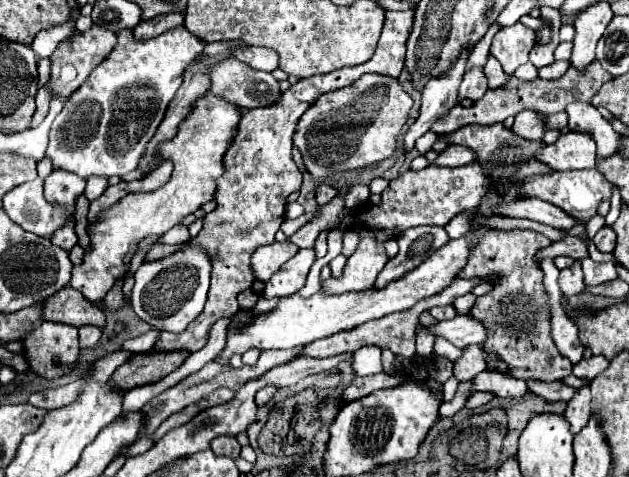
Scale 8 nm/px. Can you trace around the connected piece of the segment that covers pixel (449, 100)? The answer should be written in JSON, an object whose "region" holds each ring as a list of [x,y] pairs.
{"region":[[[474,45],[466,47],[466,51],[462,51],[462,59],[458,59],[458,63],[454,63],[454,67],[450,67],[450,71],[446,71],[446,75],[438,75],[438,79],[430,79],[426,83],[426,87],[422,89],[420,115],[418,115],[416,123],[404,135],[406,151],[414,149],[414,141],[420,135],[424,135],[434,125],[434,121],[438,121],[442,115],[446,115],[446,111],[450,111],[450,107],[458,105],[458,87],[462,83],[462,75],[466,71],[466,63],[468,63],[472,47]]]}

